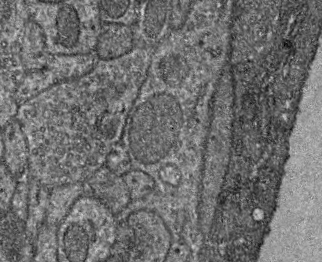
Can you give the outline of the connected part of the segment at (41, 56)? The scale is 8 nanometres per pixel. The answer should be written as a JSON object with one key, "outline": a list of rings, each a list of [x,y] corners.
{"outline":[[[29,19],[21,40],[21,60],[26,71],[47,68],[48,54],[41,28]]]}

